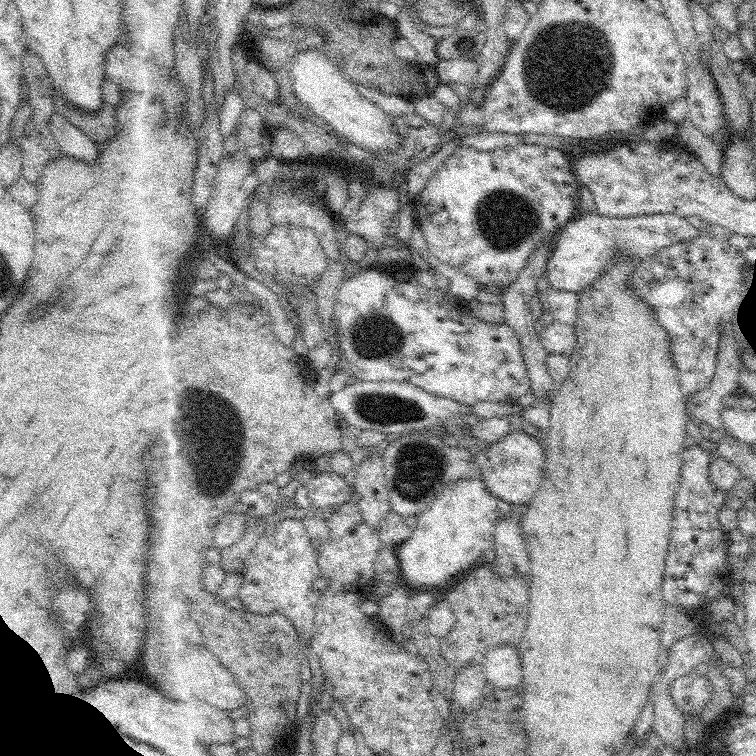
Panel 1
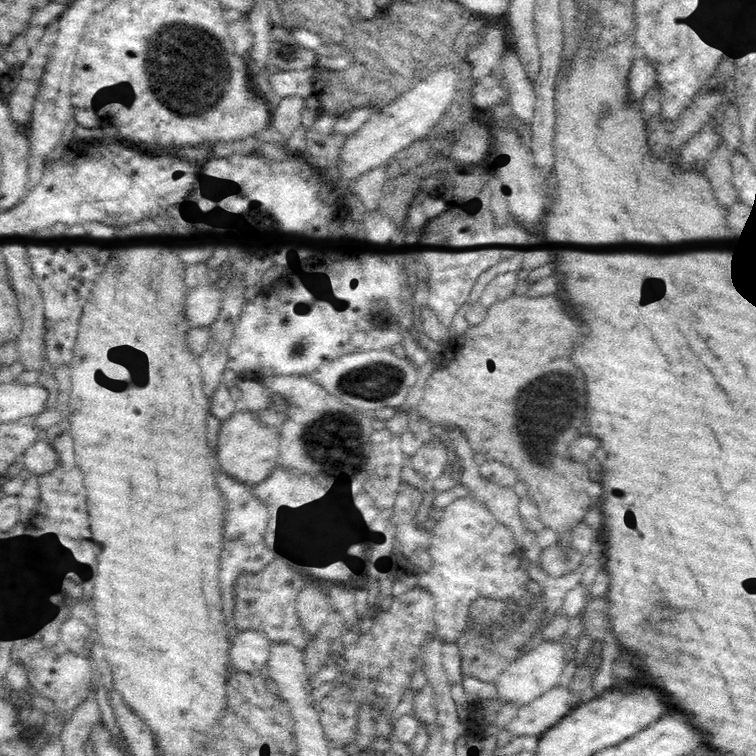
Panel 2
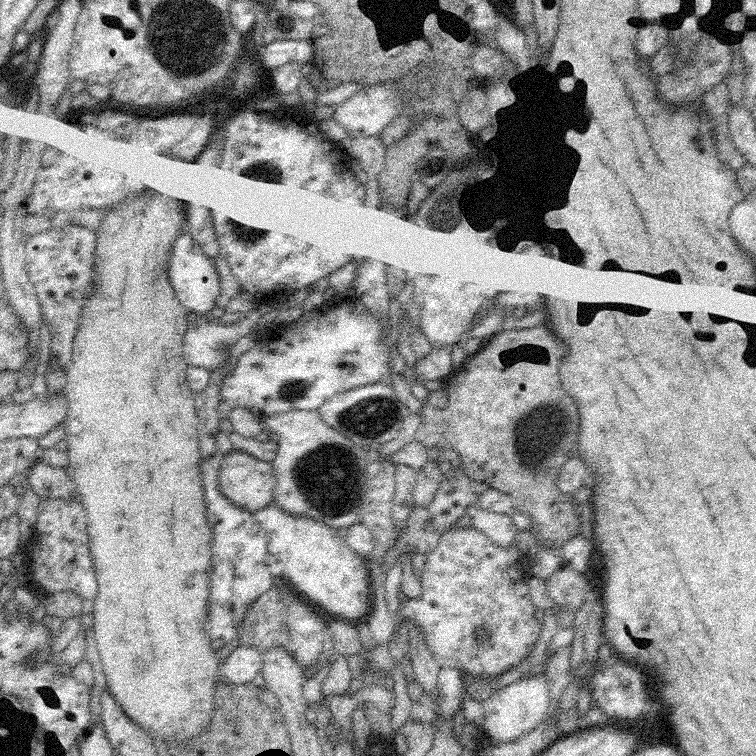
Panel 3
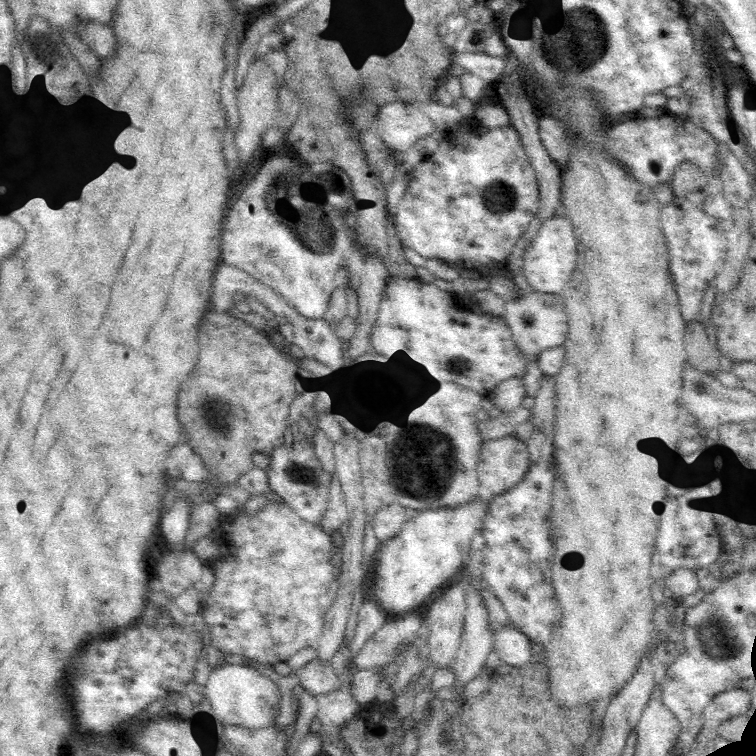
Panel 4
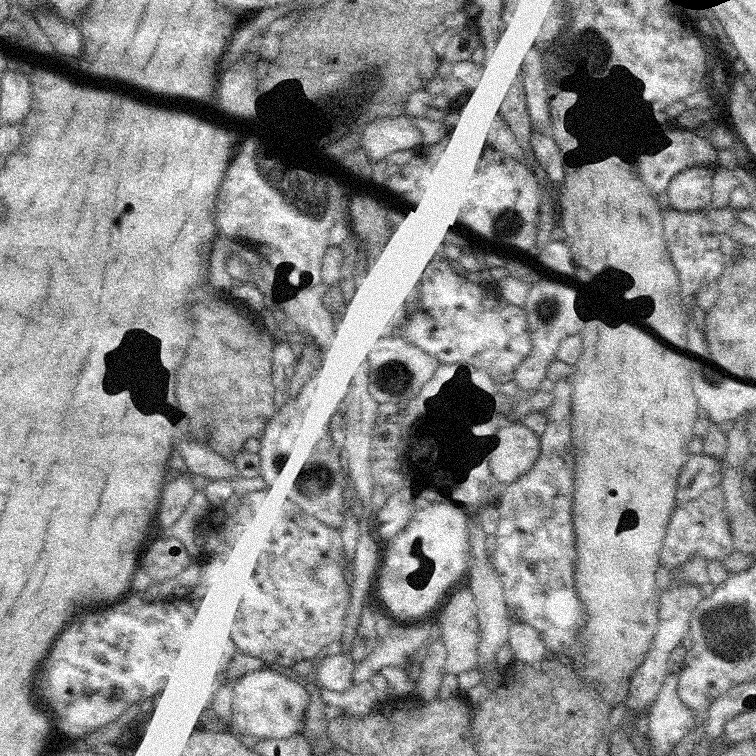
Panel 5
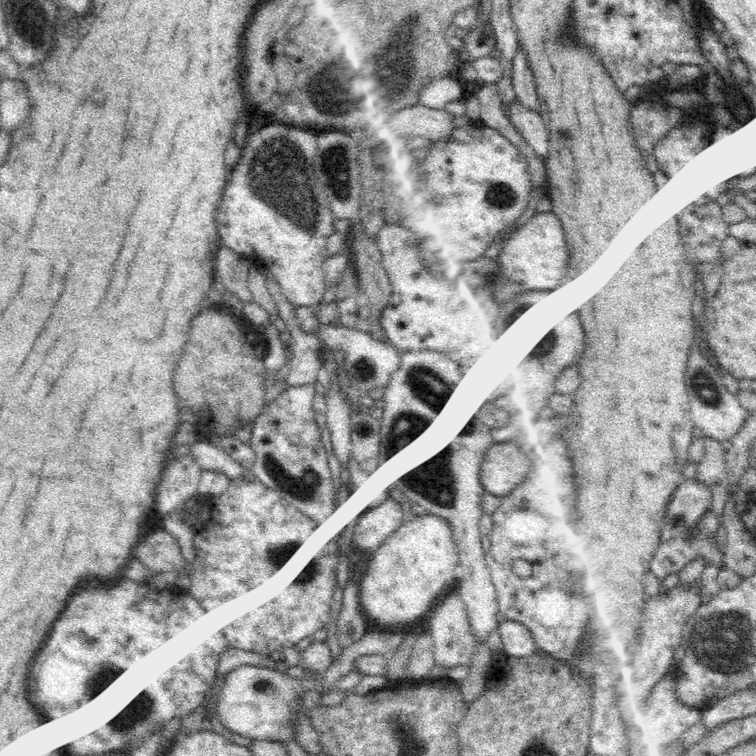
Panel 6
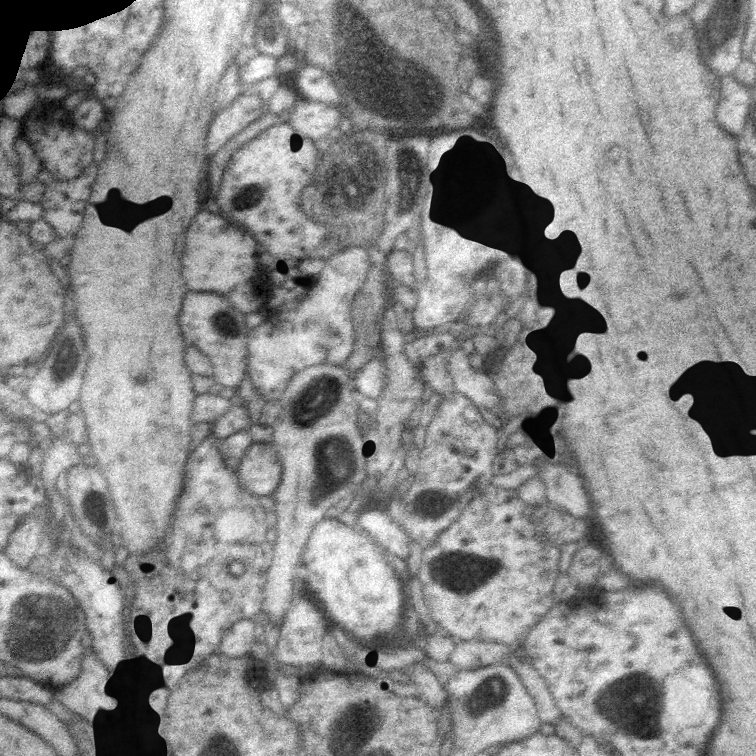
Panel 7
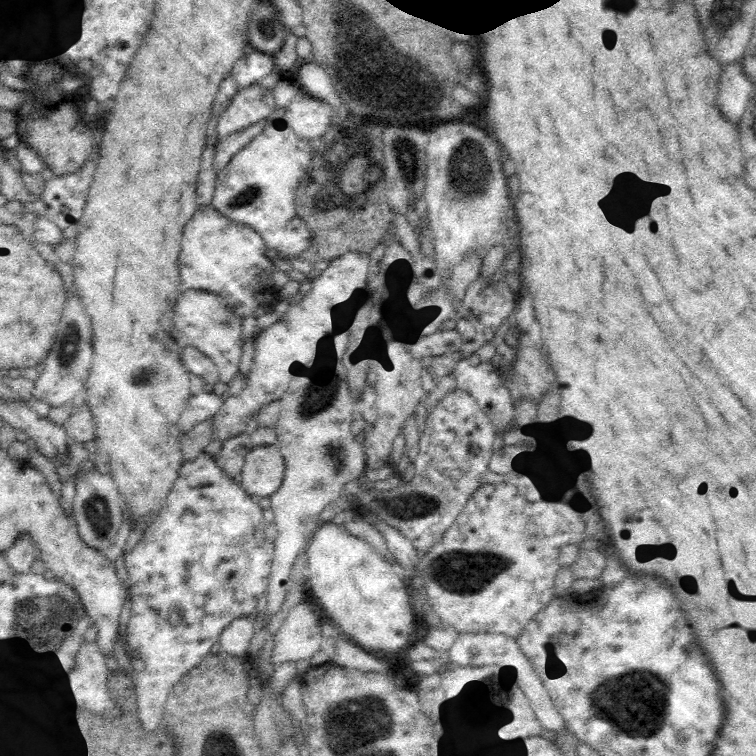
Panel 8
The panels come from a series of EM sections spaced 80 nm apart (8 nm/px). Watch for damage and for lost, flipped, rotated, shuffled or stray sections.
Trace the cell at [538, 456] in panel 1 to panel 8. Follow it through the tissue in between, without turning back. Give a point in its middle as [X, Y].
[262, 474]

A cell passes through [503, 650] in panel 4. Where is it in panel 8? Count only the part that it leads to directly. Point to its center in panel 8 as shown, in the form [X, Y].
[234, 641]

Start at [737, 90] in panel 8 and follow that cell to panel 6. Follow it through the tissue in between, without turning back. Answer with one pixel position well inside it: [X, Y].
[12, 107]

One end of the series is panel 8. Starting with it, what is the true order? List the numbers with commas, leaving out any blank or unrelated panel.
8, 7, 6, 5, 4, 3, 2, 1

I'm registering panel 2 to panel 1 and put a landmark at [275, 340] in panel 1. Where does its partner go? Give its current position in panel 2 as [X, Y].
[480, 323]

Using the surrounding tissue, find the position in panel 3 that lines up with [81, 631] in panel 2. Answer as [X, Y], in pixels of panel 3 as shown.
[77, 655]

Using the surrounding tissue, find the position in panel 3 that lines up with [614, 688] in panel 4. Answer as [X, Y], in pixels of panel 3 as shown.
[137, 704]

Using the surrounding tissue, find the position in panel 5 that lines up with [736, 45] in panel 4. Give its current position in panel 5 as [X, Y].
[745, 63]

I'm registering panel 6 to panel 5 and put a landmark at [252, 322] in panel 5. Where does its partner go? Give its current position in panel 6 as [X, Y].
[251, 331]

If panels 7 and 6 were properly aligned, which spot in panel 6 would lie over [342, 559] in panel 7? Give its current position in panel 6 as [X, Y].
[415, 558]

